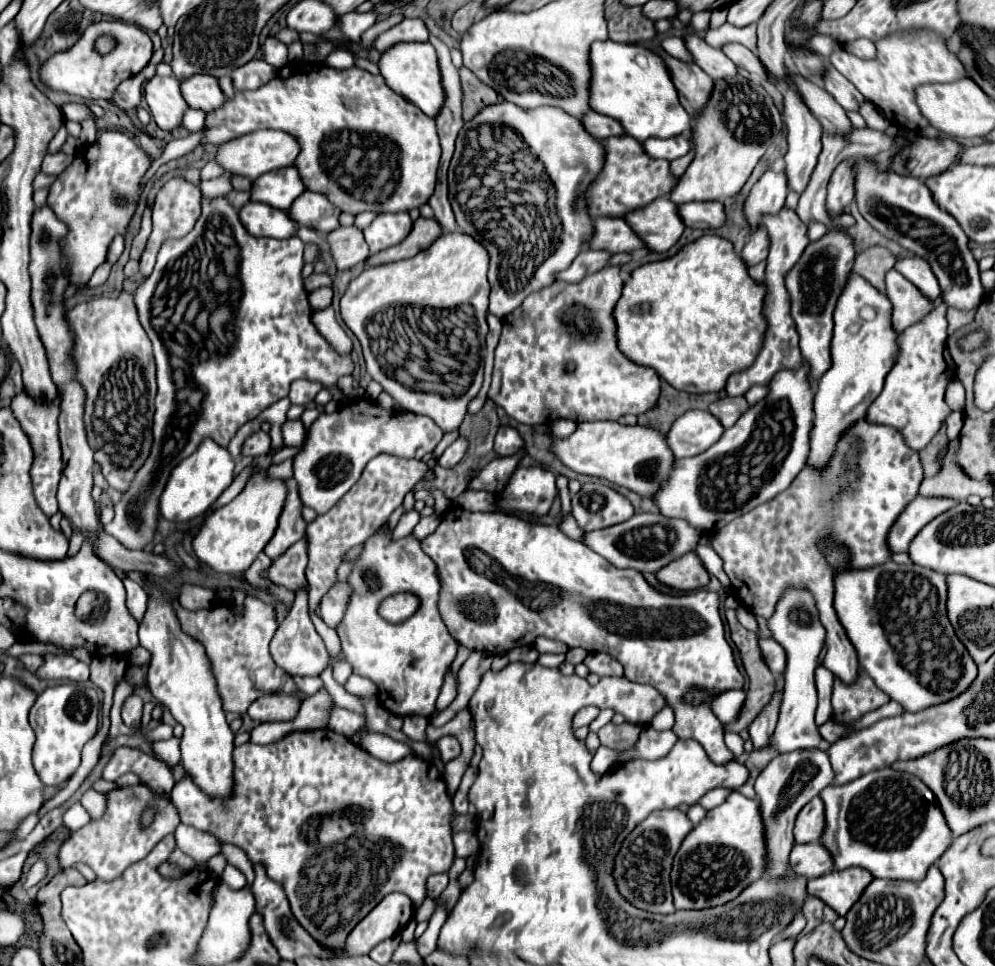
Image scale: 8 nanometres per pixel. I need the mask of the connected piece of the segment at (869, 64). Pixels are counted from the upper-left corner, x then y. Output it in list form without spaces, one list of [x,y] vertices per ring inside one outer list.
[[[917,31],[913,35],[897,33],[881,39],[877,43],[875,59],[869,61],[847,53],[843,47],[835,47],[829,55],[829,63],[843,77],[847,77],[867,101],[875,103],[891,123],[897,123],[915,133],[929,127],[929,123],[923,119],[923,115],[919,115],[919,109],[915,107],[915,87],[923,83],[949,83],[965,75],[957,55],[949,53],[945,41],[931,31]]]

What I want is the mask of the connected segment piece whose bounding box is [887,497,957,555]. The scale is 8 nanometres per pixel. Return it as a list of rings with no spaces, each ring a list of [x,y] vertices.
[[[915,497],[905,507],[903,515],[899,515],[899,519],[889,529],[887,547],[889,547],[891,555],[899,553],[899,551],[907,551],[911,539],[919,533],[919,529],[923,529],[939,513],[949,511],[953,505],[957,505],[957,501],[953,501],[953,499],[943,499],[943,497],[931,497],[931,499]]]

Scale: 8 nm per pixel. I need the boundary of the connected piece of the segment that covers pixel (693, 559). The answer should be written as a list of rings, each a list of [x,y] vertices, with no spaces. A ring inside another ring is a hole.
[[[695,553],[669,563],[667,567],[663,567],[663,571],[657,571],[655,575],[659,583],[677,591],[697,591],[709,585],[709,573]]]

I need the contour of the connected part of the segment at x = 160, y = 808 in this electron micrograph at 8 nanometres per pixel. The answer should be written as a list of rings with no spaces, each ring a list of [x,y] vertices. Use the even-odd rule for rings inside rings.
[[[143,785],[117,787],[113,791],[107,791],[105,797],[107,797],[107,809],[103,817],[91,819],[85,827],[71,833],[71,837],[59,849],[59,863],[61,867],[75,867],[77,863],[85,863],[97,873],[99,879],[111,881],[119,877],[131,863],[143,859],[155,847],[155,843],[159,843],[159,839],[163,839],[165,835],[173,833],[181,821],[171,801],[155,801],[157,805],[155,821],[147,829],[143,829],[141,813],[151,803],[151,793]]]

